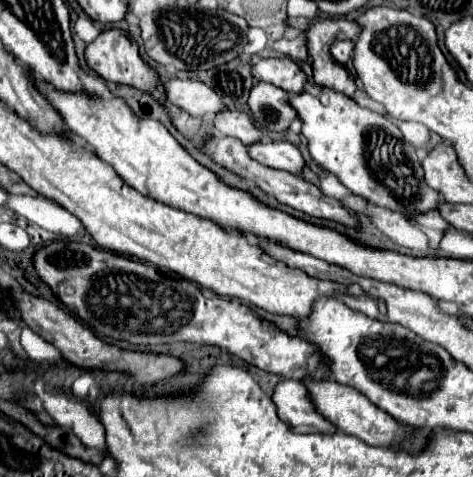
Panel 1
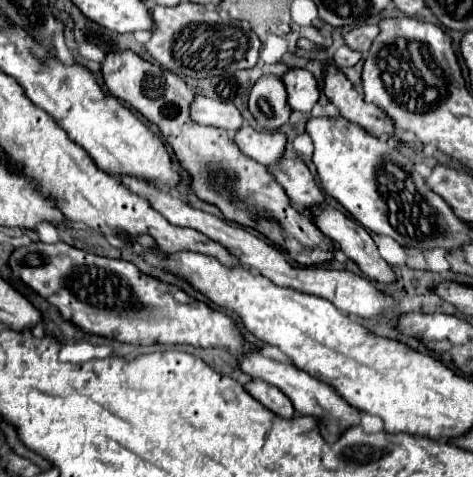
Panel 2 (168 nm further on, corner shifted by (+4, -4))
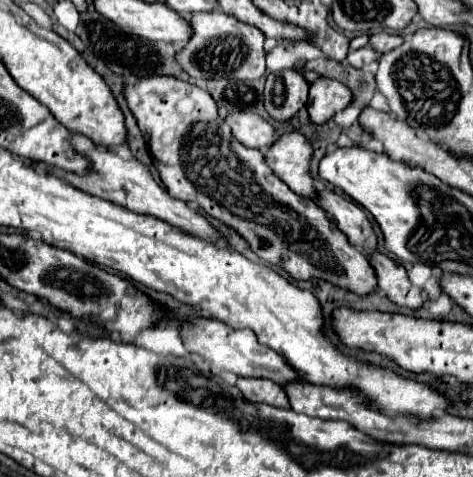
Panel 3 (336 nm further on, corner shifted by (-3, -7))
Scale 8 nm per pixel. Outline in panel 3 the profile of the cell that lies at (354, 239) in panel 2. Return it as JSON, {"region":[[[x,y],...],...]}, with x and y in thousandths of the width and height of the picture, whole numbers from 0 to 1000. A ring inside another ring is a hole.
{"region":[[[795,530],[782,539],[782,551],[799,581],[799,610],[816,618],[833,639],[863,644],[863,648],[888,648],[896,635],[892,606],[871,597],[858,564],[841,551],[820,543],[808,530]]]}

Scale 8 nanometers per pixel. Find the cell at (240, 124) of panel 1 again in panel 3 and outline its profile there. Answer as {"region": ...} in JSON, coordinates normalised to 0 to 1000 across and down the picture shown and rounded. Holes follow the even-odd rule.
{"region":[[[638,279],[592,283],[592,291],[575,308],[554,312],[554,321],[562,325],[562,338],[579,354],[579,363],[600,375],[617,392],[617,400],[638,413],[668,417],[672,396],[655,367],[664,312]]]}

